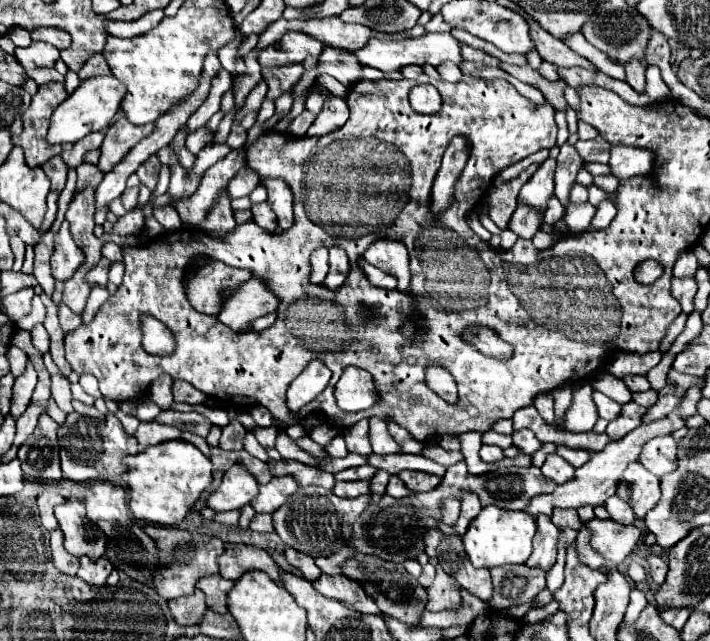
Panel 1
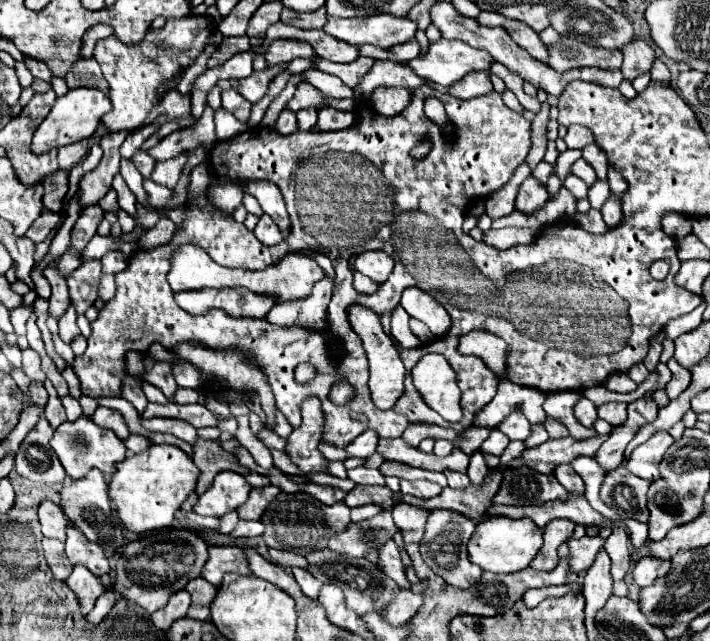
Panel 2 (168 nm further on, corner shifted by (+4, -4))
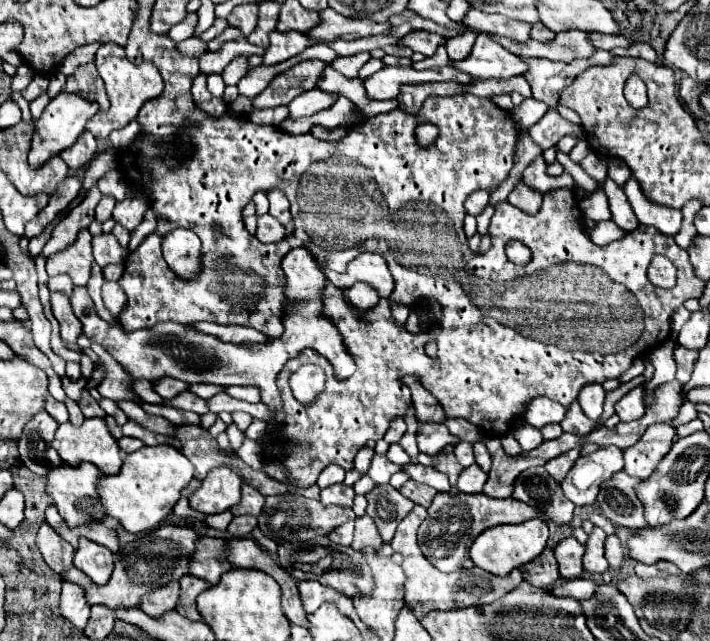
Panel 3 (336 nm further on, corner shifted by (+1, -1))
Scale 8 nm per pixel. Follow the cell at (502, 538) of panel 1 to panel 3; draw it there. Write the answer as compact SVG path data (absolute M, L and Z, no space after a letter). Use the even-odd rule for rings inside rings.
M529 519L519 525L495 525L485 529L471 545L471 559L477 567L493 575L509 575L513 569L533 561L543 553L549 539L549 527L543 519Z

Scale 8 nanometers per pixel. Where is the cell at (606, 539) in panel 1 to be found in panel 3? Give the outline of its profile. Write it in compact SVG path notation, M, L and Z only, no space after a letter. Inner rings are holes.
M567 537L557 543L557 563L559 563L561 577L565 579L581 577L583 553L585 553L585 545L581 545L575 537Z

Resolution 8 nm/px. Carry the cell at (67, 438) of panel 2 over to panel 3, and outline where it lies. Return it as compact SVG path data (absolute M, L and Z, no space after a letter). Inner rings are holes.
M99 417L85 419L81 427L73 427L71 423L59 425L57 431L55 431L53 447L57 449L59 457L65 463L69 463L71 467L77 467L83 461L89 461L89 463L97 465L105 475L113 475L113 473L119 473L119 469L123 465L123 455L121 455L121 447L117 443L117 439L113 439L113 435L109 433L105 421L99 419Z

